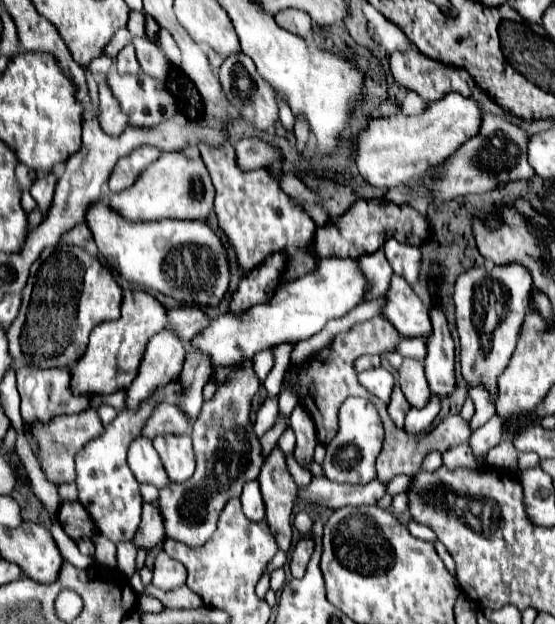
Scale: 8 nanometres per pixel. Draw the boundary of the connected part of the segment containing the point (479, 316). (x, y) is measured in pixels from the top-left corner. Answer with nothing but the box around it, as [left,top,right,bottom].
[454,265,532,403]

